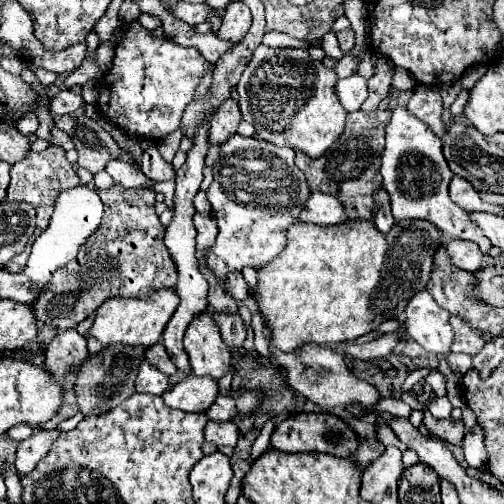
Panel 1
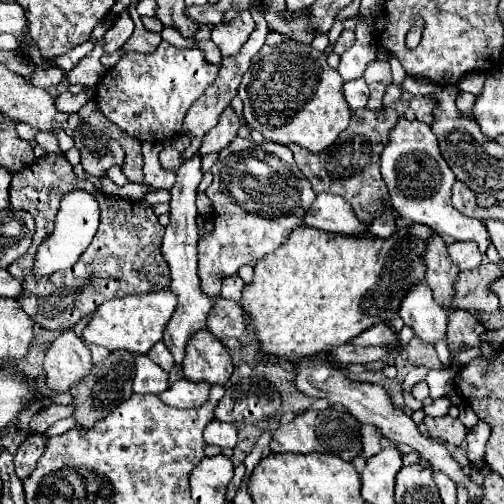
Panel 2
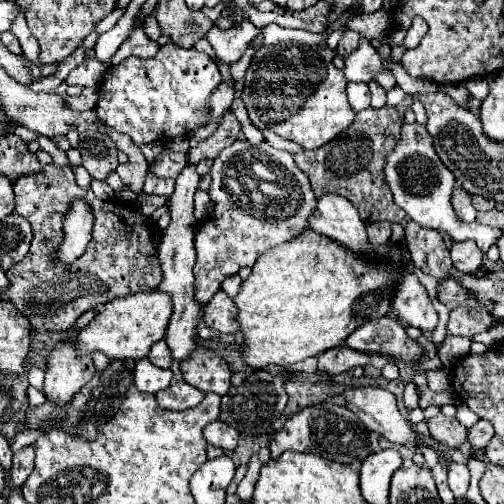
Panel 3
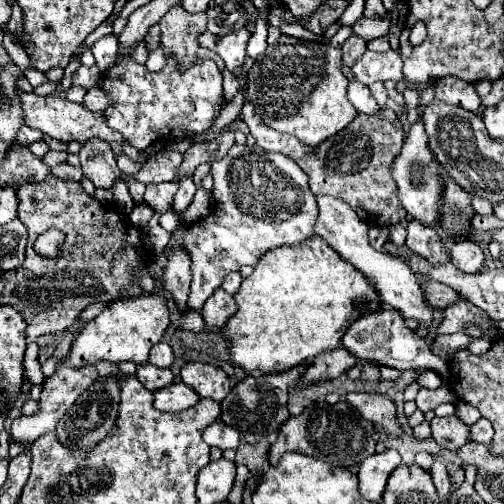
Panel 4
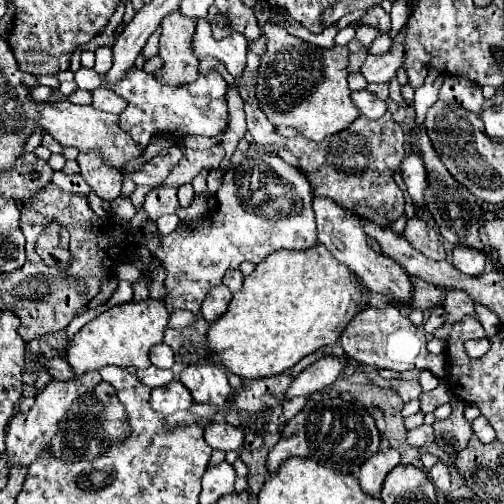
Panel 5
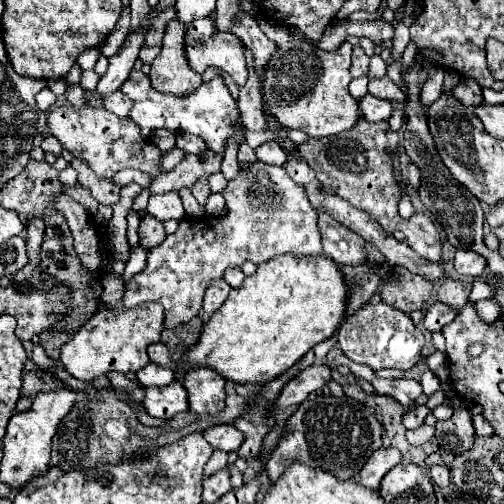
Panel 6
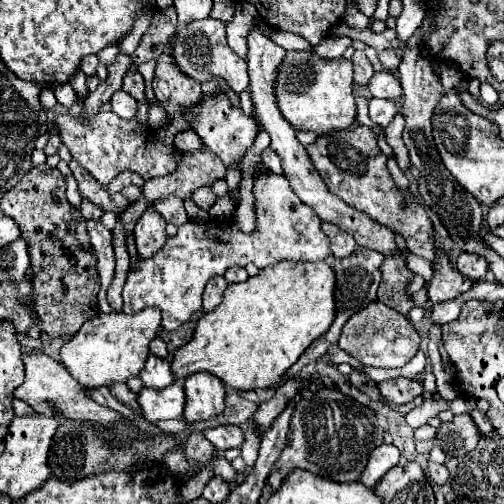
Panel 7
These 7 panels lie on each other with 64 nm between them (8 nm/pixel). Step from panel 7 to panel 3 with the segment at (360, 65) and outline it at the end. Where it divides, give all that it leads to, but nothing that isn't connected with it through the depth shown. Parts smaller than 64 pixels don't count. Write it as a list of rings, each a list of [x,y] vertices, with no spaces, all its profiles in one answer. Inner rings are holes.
[[[346,30],[346,34],[342,36],[336,52],[338,52],[338,56],[346,58],[350,52],[354,52],[358,48],[358,44],[360,44],[360,34],[358,32],[352,32],[352,30]]]

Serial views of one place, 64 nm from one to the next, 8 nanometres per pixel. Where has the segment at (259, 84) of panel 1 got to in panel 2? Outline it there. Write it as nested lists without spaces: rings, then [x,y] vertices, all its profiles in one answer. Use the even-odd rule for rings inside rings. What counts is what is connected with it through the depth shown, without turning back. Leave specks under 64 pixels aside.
[[[294,40],[280,42],[276,46],[264,46],[260,52],[252,58],[252,66],[242,78],[242,84],[238,88],[238,96],[244,102],[244,118],[252,126],[252,130],[260,132],[266,140],[278,142],[278,144],[298,144],[310,152],[322,152],[334,140],[338,134],[348,128],[352,110],[348,108],[342,92],[342,76],[338,70],[328,66],[326,54],[316,52],[310,44],[300,44]]]

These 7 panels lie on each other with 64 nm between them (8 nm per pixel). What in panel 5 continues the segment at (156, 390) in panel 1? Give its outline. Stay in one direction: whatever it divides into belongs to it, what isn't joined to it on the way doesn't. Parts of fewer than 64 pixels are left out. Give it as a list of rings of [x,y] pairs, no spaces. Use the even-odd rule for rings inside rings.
[[[150,366],[146,370],[136,370],[136,376],[142,384],[146,384],[148,388],[158,388],[158,386],[166,386],[172,382],[172,370],[160,370],[156,366]]]

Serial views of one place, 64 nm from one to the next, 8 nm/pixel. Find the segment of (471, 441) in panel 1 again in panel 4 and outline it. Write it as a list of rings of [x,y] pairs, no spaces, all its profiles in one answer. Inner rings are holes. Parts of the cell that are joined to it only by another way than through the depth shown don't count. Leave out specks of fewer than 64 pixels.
[[[480,418],[476,424],[470,426],[470,440],[474,440],[474,442],[488,446],[492,442],[492,436],[494,436],[492,424],[486,418]]]

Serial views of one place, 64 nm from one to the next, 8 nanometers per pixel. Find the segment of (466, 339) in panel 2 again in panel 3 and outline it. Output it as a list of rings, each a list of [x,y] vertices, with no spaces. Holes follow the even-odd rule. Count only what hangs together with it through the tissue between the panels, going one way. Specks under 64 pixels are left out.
[[[454,308],[450,310],[450,320],[446,330],[450,334],[472,338],[474,334],[493,326],[495,326],[494,318],[486,308]]]

